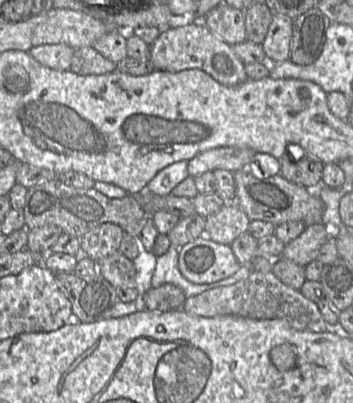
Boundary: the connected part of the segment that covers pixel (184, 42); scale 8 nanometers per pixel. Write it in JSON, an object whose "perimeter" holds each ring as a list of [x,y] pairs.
{"perimeter":[[[188,24],[162,31],[150,45],[149,60],[155,70],[180,72],[200,69],[225,86],[236,86],[248,79],[245,63],[237,56],[232,46],[201,24]]]}

